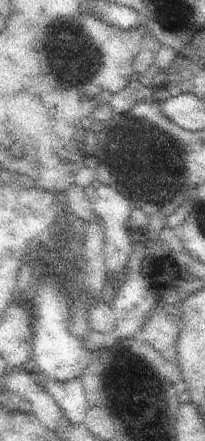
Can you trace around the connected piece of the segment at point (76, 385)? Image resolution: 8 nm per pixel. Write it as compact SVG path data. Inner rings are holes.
M32 359L22 369L26 369L26 373L30 373L30 377L36 381L36 385L42 387L52 397L52 401L60 407L60 411L70 421L70 425L84 425L90 405L86 403L86 395L84 395L80 379L56 383L54 379L40 373L38 365Z

